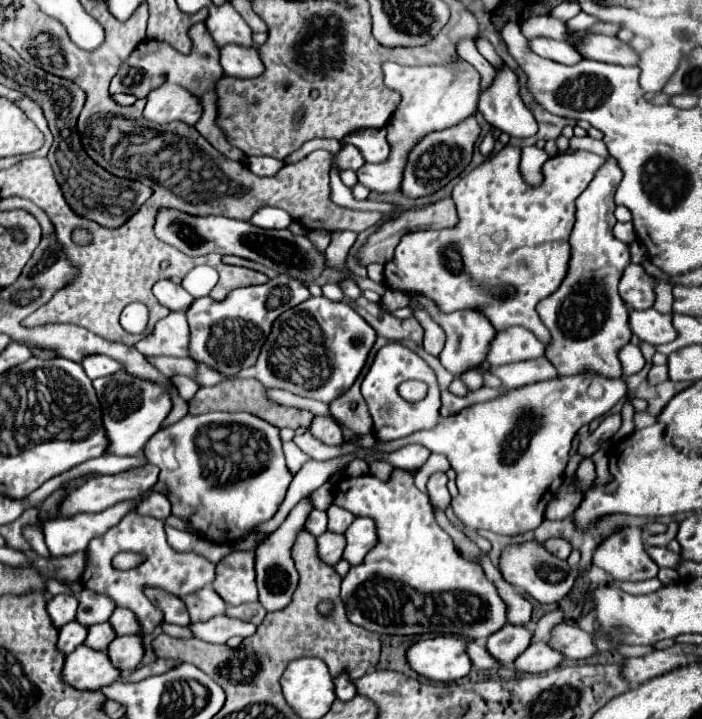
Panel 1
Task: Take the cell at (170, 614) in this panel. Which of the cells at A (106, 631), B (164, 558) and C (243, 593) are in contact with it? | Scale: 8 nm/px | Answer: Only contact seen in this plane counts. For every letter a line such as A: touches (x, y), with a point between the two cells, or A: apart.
A: apart
B: touches (156, 603)
C: apart

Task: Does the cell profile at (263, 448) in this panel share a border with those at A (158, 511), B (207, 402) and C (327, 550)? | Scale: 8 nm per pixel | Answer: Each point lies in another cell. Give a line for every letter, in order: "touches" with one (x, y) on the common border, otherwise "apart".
A: touches (170, 504)
B: touches (238, 411)
C: apart

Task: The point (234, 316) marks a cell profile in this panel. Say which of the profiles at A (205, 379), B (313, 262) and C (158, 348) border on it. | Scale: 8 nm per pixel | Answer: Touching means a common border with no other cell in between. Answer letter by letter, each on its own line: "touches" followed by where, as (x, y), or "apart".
A: touches (214, 370)
B: touches (293, 278)
C: touches (189, 332)

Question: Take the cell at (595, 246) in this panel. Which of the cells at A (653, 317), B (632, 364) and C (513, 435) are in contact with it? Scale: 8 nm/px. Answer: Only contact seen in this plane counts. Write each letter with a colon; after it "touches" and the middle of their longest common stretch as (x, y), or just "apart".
A: touches (628, 323)
B: touches (619, 357)
C: touches (591, 373)

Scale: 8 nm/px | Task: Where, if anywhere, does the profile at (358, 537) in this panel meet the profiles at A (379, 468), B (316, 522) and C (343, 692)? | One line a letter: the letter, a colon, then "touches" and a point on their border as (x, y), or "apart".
A: apart
B: apart
C: apart

